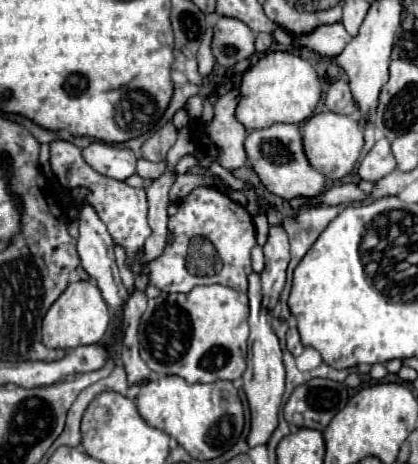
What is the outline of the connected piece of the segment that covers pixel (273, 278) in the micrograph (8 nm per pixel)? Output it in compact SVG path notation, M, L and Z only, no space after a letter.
M282 226L270 228L270 238L264 246L264 256L266 256L266 266L264 266L264 272L260 274L260 278L262 278L262 306L264 306L264 310L272 312L280 300L280 292L284 290L286 268L290 262L288 236Z

